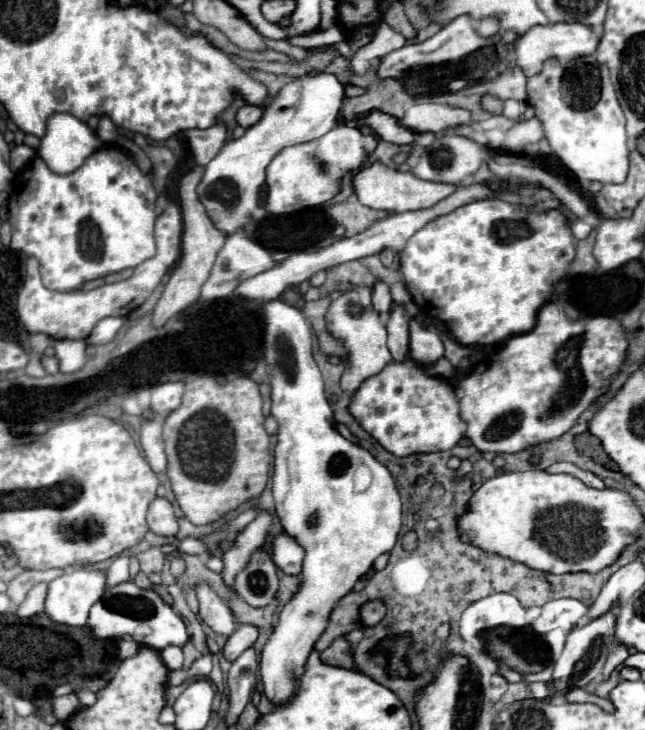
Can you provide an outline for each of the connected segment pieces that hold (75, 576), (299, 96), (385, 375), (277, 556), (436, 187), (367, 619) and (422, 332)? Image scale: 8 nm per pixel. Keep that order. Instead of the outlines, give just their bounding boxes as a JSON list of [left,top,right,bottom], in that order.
[[44,567,106,627],[198,71,344,233],[350,361,464,457],[272,535,304,575],[354,163,458,211],[362,601,386,627],[410,319,444,365]]

